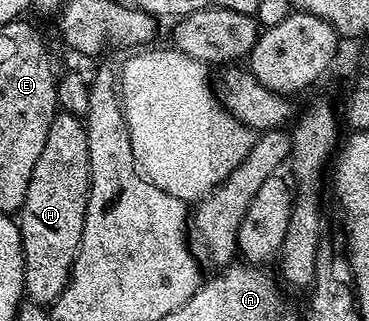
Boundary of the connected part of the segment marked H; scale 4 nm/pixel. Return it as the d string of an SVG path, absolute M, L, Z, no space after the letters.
M67 112L57 113L54 124L50 124L50 132L46 136L46 148L42 148L42 156L38 156L38 164L34 164L34 176L30 176L30 184L26 188L24 202L18 211L20 239L24 245L24 293L33 302L51 304L68 286L72 276L72 265L78 256L78 248L82 240L82 228L88 203L88 130L83 121Z

